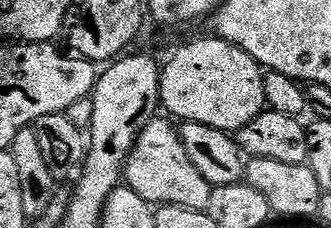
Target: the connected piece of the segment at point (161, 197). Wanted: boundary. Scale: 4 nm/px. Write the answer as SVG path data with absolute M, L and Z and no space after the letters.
M161 120L148 121L137 137L135 147L130 151L125 164L124 184L150 207L178 205L180 209L208 210L214 186L209 185L207 179L199 175L195 163L187 159L178 126L172 120Z

